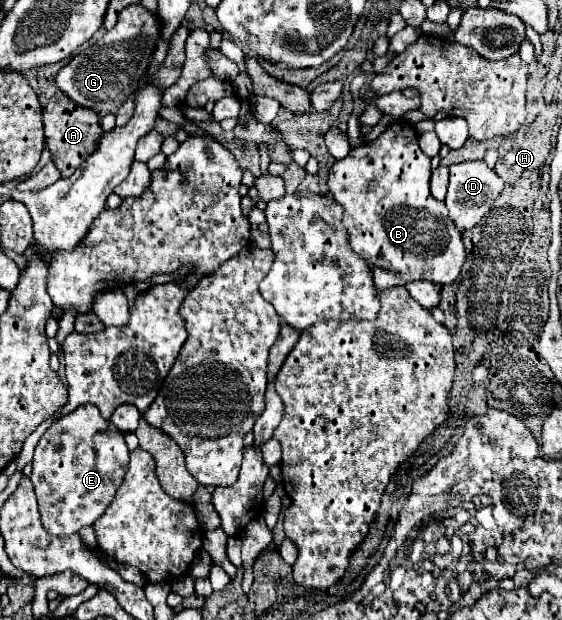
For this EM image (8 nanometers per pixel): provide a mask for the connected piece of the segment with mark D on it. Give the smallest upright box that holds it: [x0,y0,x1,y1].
[446,160,504,232]

